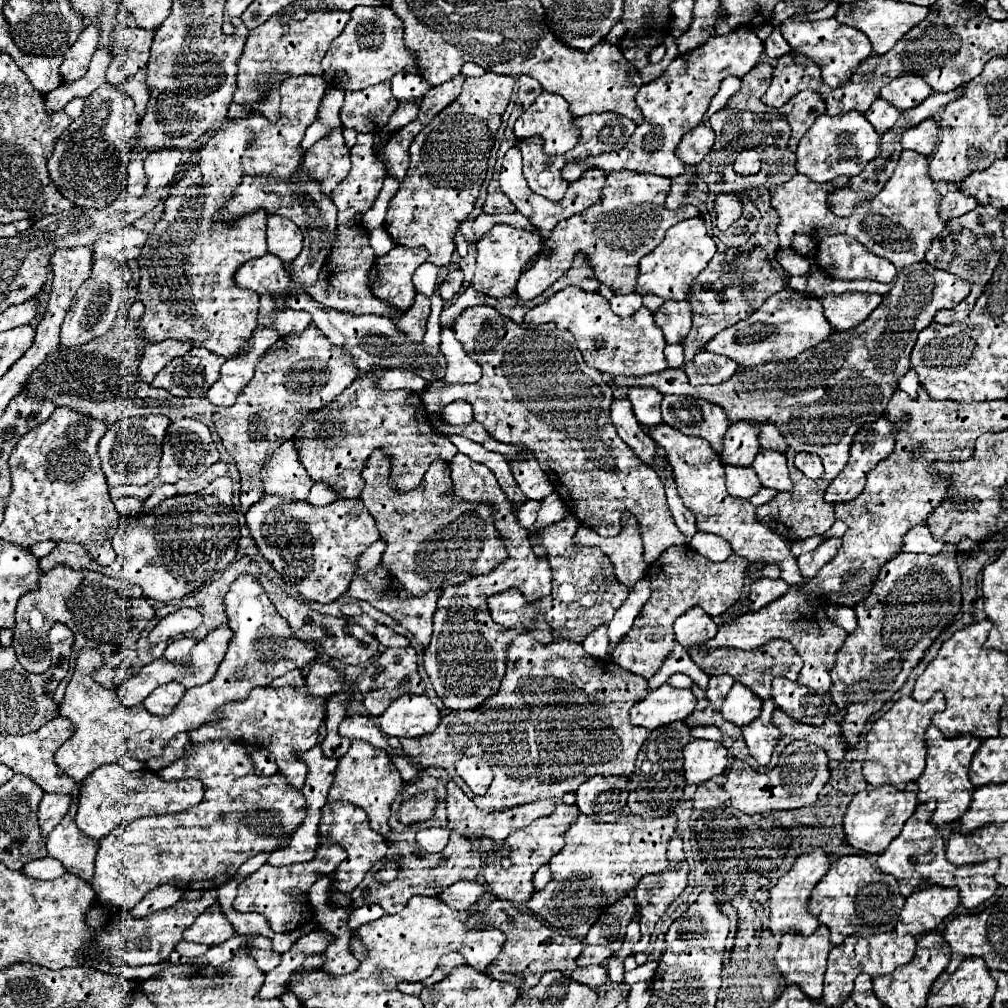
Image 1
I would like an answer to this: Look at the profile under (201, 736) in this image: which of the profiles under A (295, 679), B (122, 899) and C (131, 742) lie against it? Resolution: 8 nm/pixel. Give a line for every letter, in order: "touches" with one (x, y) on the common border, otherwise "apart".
A: touches (292, 686)
B: touches (220, 740)
C: touches (226, 705)

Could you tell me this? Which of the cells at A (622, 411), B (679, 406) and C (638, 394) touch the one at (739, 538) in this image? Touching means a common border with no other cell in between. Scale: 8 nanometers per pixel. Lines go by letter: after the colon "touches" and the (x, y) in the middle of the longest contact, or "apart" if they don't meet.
A: touches (651, 437)
B: touches (699, 437)
C: touches (655, 426)

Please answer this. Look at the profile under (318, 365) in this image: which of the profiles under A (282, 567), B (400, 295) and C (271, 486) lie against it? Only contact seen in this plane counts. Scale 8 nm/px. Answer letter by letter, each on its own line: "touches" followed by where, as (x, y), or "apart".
A: touches (254, 503)
B: apart
C: touches (267, 461)

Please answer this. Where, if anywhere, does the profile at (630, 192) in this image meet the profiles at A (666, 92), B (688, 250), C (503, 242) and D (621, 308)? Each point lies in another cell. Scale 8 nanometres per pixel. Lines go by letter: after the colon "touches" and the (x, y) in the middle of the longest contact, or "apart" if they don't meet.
A: touches (640, 171)
B: touches (657, 244)
C: touches (541, 247)
D: touches (624, 293)

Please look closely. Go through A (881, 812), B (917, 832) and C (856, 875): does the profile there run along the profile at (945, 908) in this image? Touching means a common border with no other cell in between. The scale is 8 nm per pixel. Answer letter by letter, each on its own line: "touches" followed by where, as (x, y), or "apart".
A: apart
B: touches (940, 886)
C: touches (898, 913)

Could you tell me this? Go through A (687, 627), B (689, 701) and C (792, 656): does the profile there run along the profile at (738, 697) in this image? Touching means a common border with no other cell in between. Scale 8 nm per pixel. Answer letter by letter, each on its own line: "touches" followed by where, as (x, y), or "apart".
A: apart
B: apart
C: touches (750, 689)

